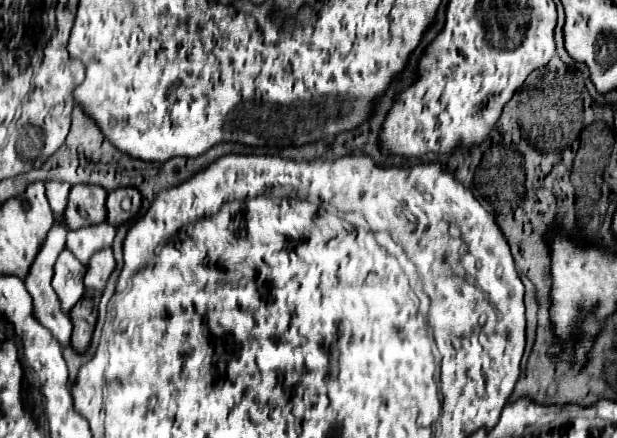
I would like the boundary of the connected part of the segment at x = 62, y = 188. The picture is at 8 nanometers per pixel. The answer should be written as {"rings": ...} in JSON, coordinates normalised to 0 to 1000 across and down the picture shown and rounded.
{"rings":[[[75,416],[75,452],[88,479],[88,493],[100,493],[100,479],[110,466],[110,438],[113,425],[107,425],[107,416]]]}

